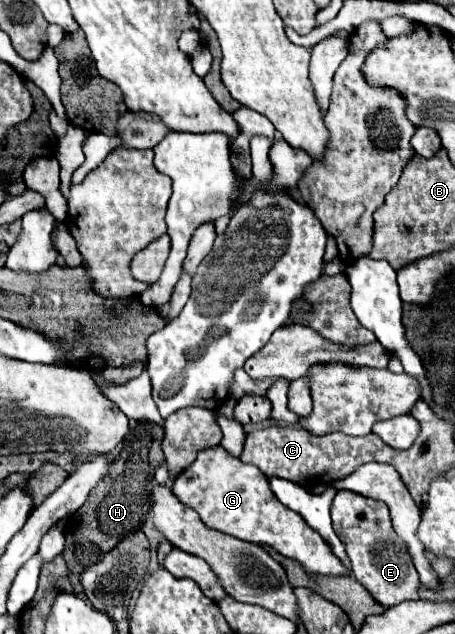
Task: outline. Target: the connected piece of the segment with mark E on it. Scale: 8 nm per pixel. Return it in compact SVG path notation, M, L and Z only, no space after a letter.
M337 491L331 507L333 529L343 541L351 559L355 579L385 607L399 605L407 599L419 599L419 577L405 543L393 531L389 507L383 501L363 497L353 491Z

